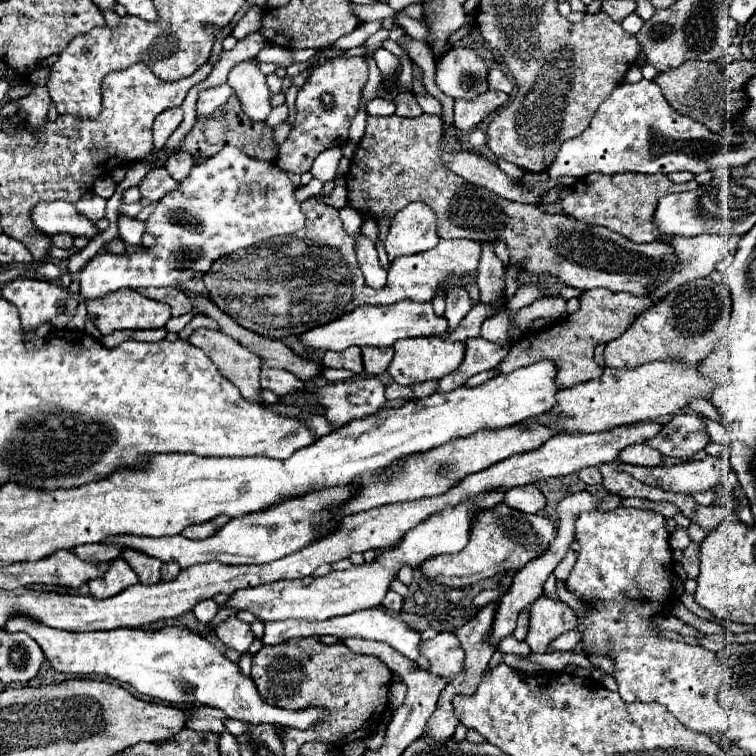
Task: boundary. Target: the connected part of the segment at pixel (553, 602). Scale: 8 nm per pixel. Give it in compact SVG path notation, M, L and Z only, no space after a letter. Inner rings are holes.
M546 594L532 602L528 614L526 642L532 652L546 652L548 642L574 628L574 610L566 602Z

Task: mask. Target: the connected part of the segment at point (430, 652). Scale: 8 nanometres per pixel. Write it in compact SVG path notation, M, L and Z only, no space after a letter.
M438 632L432 640L418 646L420 654L430 664L430 674L444 678L448 684L464 672L464 650L454 632Z

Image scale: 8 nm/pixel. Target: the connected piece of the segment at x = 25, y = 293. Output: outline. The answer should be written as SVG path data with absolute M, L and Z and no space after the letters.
M26 278L12 280L12 282L8 282L8 284L2 288L2 296L18 308L24 334L36 332L42 324L52 324L52 326L58 328L58 330L66 328L66 324L74 318L74 314L76 314L76 304L78 304L78 302L68 294L68 290L58 288L56 284L50 284L50 282L46 282L46 280L26 280Z

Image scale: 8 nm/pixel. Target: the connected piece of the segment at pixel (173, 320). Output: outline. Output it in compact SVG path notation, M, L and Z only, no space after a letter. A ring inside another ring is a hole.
M187 313L180 317L171 317L165 328L168 332L180 332L194 317L193 313Z

